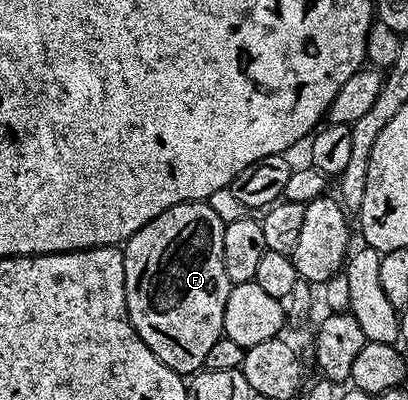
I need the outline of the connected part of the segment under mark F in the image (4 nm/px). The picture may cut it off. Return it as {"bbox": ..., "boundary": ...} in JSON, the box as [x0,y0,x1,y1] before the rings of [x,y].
{"bbox":[122,200,232,376],"boundary":[[[206,200],[181,202],[144,224],[122,250],[130,323],[150,351],[183,376],[199,373],[212,344],[224,337],[224,308],[232,285],[224,272],[225,227]]]}

